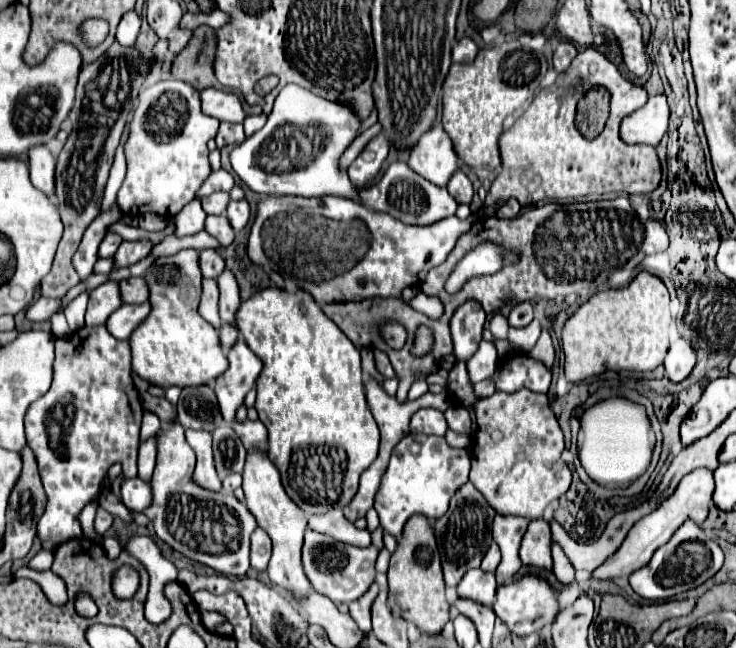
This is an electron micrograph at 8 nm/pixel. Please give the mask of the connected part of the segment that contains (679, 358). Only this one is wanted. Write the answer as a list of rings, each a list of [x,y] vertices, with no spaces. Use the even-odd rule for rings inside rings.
[[[677,339],[665,357],[665,371],[671,383],[681,383],[695,367],[695,349],[691,341]]]

